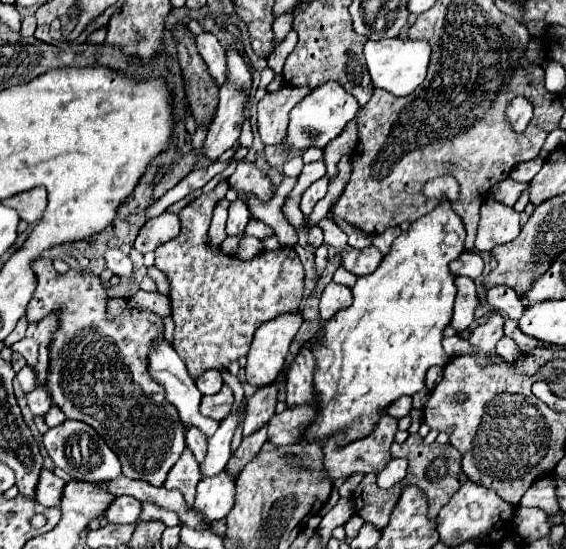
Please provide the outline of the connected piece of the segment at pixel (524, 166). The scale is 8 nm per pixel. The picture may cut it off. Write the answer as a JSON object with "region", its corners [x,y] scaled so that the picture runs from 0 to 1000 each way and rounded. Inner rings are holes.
{"region":[[[940,290],[940,293],[926,293],[926,297],[919,297],[905,315],[901,315],[901,322],[908,326],[908,330],[926,330],[926,333],[936,333],[940,326],[943,326],[943,319],[958,308],[958,290]]]}

